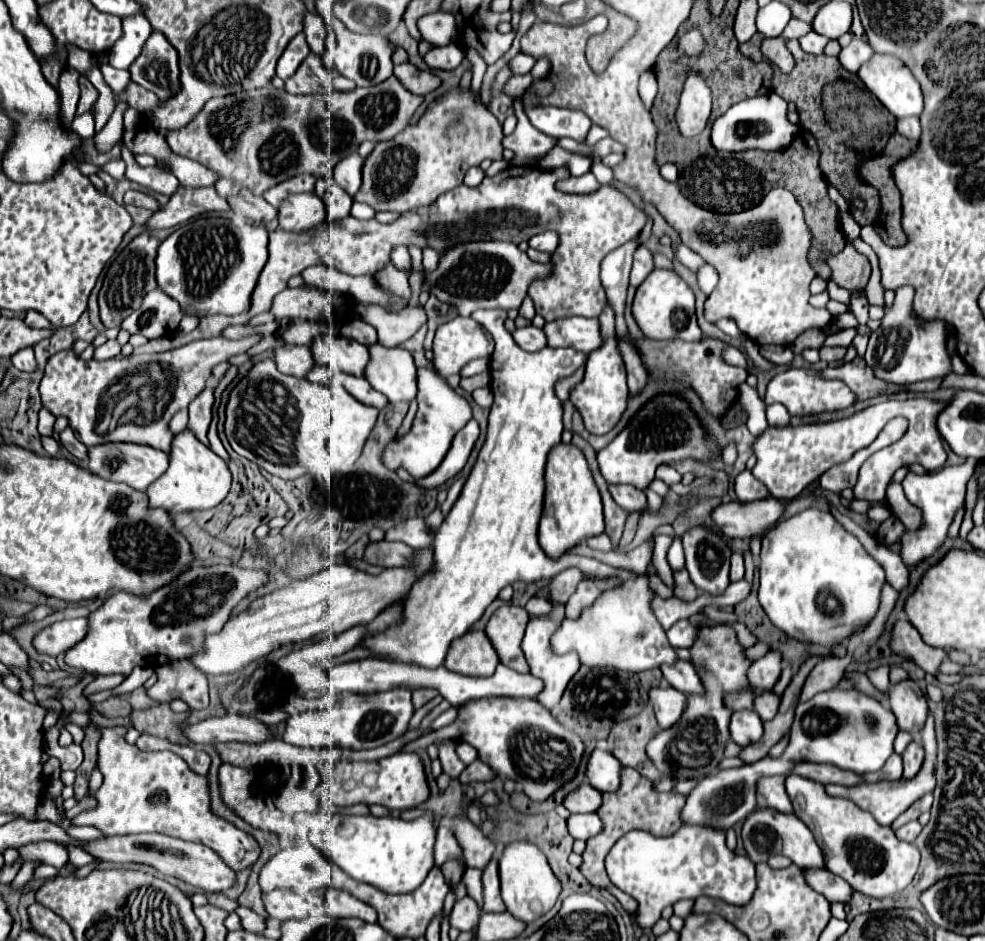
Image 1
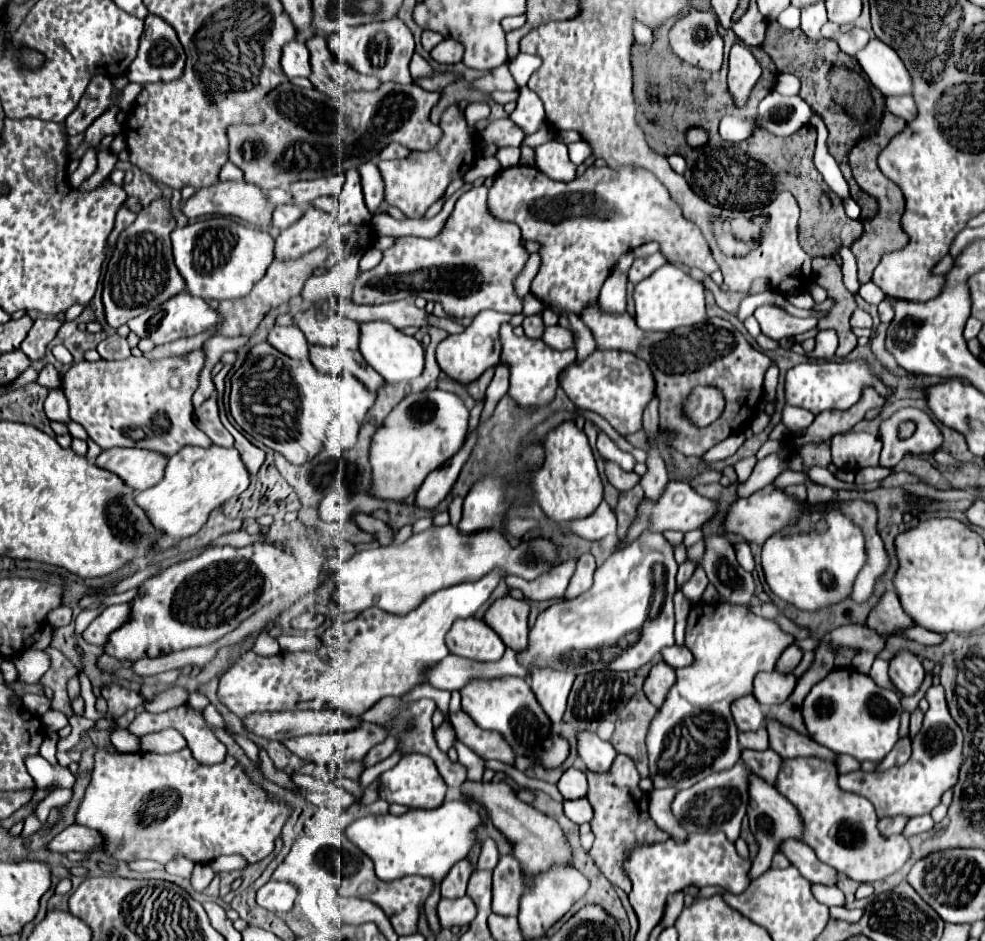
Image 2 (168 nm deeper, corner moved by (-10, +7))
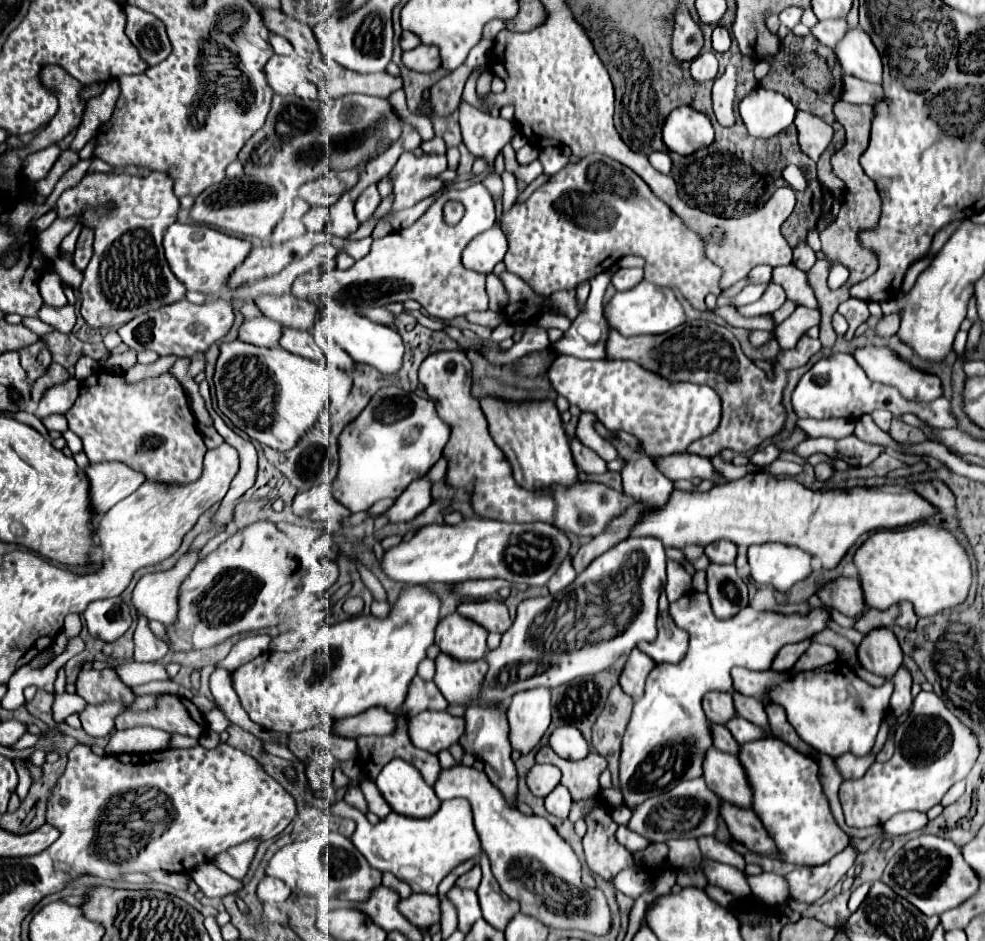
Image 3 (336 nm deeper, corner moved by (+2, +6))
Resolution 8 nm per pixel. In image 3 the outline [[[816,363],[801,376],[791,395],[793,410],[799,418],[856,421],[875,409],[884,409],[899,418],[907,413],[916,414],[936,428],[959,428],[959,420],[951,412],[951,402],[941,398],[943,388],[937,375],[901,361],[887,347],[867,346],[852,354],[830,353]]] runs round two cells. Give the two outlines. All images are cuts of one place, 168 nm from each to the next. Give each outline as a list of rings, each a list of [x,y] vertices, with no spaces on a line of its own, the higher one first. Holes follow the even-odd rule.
[[[867,346],[858,348],[855,353],[852,353],[852,356],[855,357],[857,364],[867,373],[869,379],[885,384],[885,386],[892,386],[892,388],[899,391],[903,399],[910,400],[911,403],[934,403],[934,400],[938,400],[943,396],[942,383],[937,375],[920,371],[920,369],[916,369],[906,361],[901,361],[900,357],[887,347]]]
[[[830,353],[816,363],[801,376],[791,395],[793,410],[799,418],[856,421],[875,409],[884,409],[899,418],[907,413],[916,414],[918,418],[936,428],[959,428],[959,420],[953,416],[951,402],[947,398],[938,398],[934,403],[911,403],[910,400],[903,399],[899,391],[892,386],[885,386],[869,379],[852,354]]]

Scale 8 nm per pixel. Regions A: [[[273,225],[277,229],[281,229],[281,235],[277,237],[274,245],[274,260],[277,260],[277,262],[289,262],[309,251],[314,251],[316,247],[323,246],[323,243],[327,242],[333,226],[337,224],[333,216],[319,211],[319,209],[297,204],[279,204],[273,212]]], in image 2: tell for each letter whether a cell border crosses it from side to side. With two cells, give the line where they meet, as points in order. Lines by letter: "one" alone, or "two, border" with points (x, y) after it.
A: two, border (305, 207), (303, 214), (281, 231)

